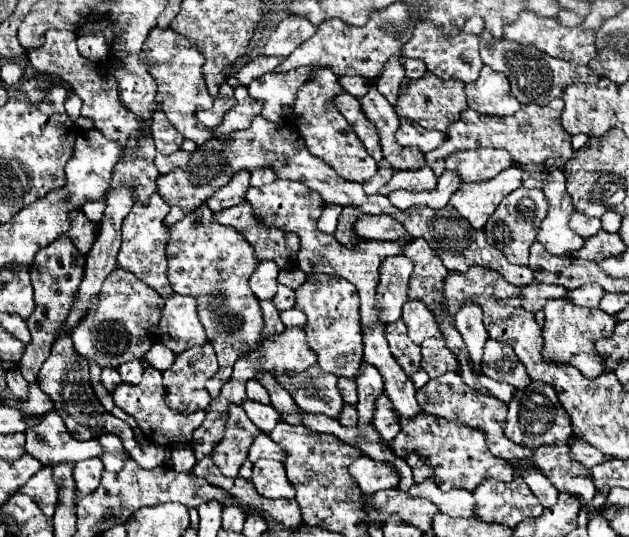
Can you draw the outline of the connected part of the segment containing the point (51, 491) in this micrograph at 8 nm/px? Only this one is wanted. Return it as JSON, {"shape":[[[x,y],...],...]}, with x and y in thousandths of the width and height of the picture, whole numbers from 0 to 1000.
{"shape":[[[67,870],[29,918],[54,926],[67,955],[73,955],[73,963],[83,963],[92,933],[92,907],[83,896],[83,870]]]}

